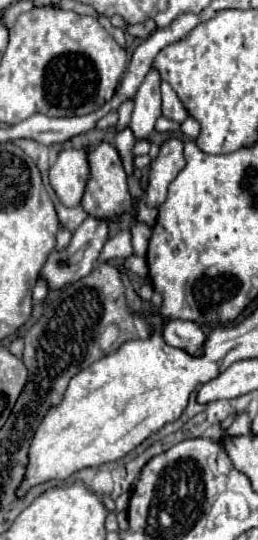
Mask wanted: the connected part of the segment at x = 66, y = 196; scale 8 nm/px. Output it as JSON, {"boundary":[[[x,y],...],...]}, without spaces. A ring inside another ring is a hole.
{"boundary":[[[63,149],[57,155],[57,161],[49,169],[49,181],[65,207],[75,207],[81,203],[87,175],[89,163],[83,149]]]}

